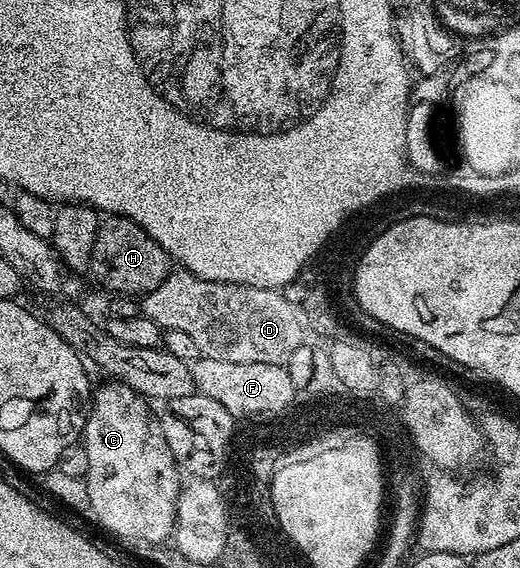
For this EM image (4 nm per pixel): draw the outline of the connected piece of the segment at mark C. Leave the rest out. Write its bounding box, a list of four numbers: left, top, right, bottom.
[83,381,177,545]

